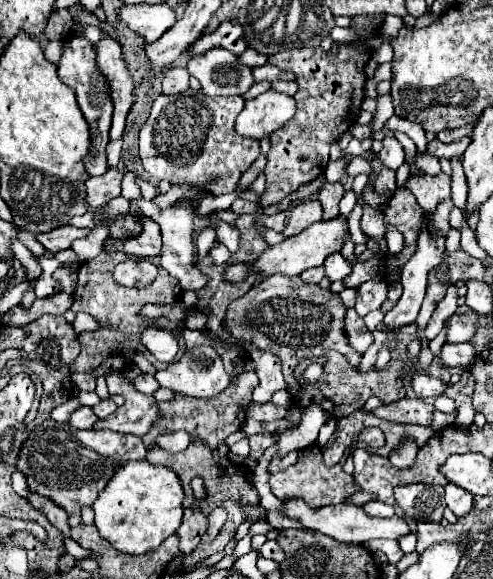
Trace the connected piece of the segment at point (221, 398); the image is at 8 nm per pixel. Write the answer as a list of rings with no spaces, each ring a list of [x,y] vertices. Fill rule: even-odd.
[[[243,372],[241,378],[233,380],[231,386],[227,386],[219,396],[215,398],[191,398],[183,394],[175,394],[167,402],[159,402],[159,416],[157,422],[153,422],[151,430],[143,436],[143,442],[147,448],[155,446],[155,438],[159,434],[187,430],[191,438],[201,438],[205,444],[213,448],[221,448],[225,444],[225,438],[237,430],[241,430],[245,422],[245,406],[251,400],[251,390],[257,386],[257,374],[255,372]]]

